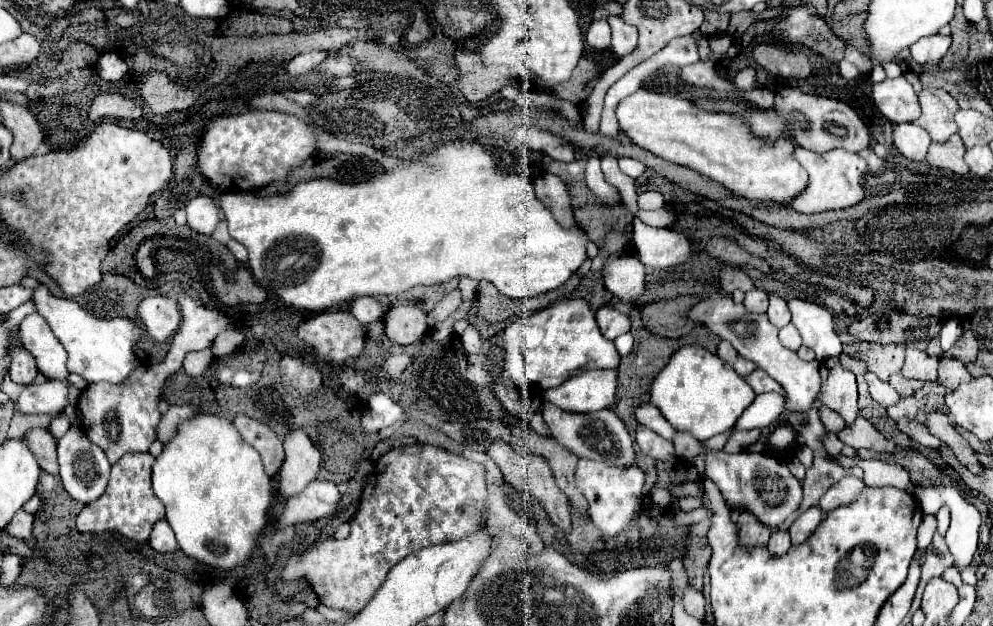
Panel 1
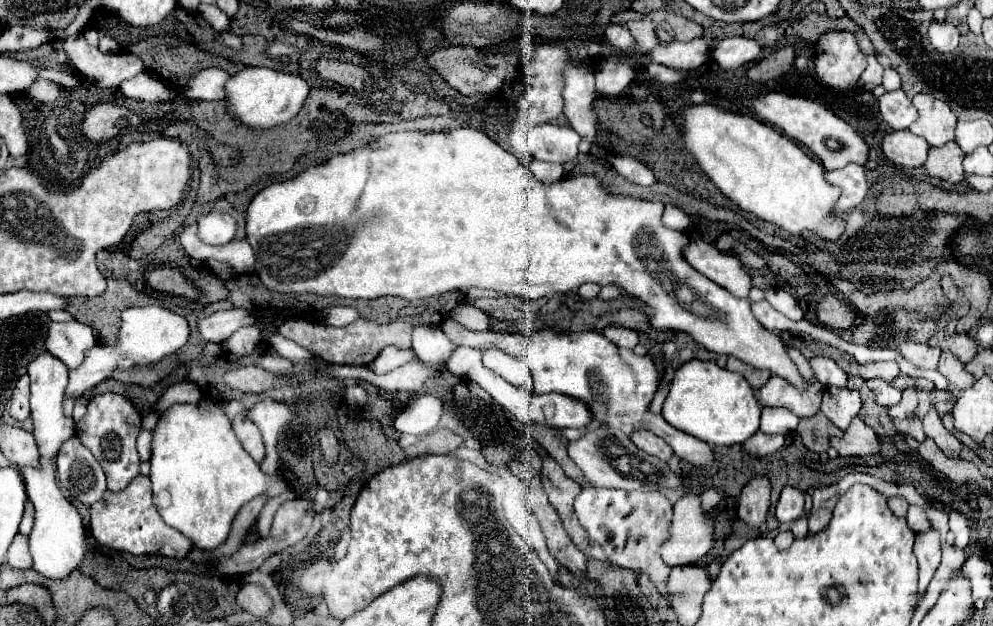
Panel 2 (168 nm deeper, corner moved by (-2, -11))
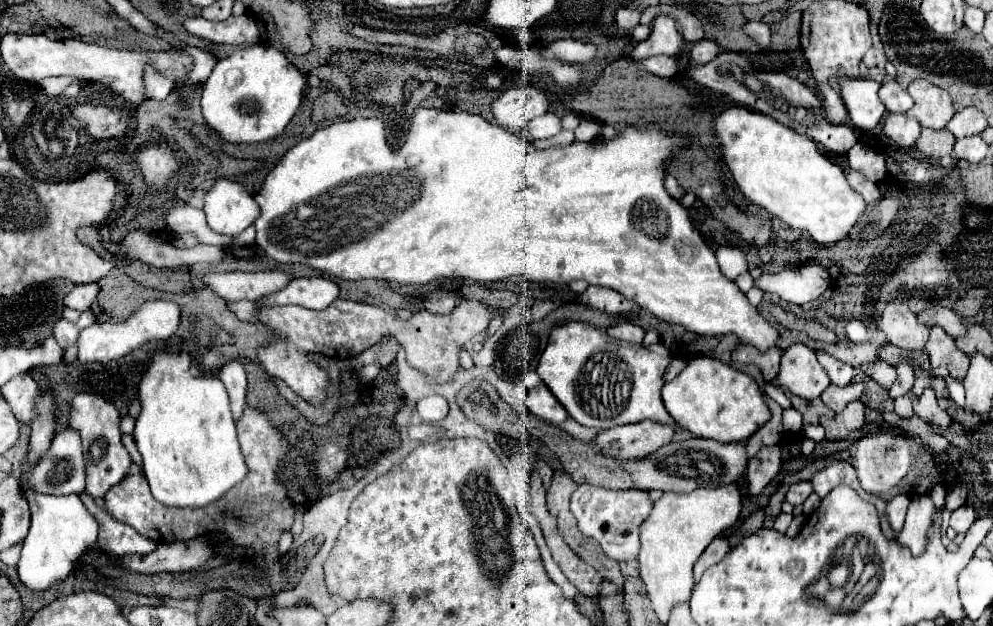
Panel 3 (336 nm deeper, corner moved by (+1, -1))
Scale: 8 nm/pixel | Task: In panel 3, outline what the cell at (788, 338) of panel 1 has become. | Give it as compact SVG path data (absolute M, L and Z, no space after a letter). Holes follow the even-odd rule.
M796 343L784 351L776 383L788 387L798 397L812 401L830 385L830 377L816 361L816 353L810 347Z

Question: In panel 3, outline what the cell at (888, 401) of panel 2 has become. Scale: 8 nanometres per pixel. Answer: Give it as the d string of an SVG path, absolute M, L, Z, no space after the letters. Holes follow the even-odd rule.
M876 359L874 363L868 363L868 365L864 367L864 371L866 371L876 383L880 383L880 385L886 387L886 389L890 389L890 385L892 385L894 379L896 379L894 367L888 365L888 363L882 361L882 359Z

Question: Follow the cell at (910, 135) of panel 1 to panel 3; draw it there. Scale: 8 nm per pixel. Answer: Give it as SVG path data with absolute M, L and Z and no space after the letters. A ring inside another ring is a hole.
M888 113L884 119L884 133L900 147L914 147L920 137L920 123L908 115Z

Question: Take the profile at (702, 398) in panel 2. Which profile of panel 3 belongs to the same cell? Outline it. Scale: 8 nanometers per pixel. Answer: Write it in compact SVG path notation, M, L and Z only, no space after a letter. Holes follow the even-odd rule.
M712 357L690 361L682 373L664 383L662 389L670 417L678 427L690 431L694 437L714 439L720 443L740 443L754 435L772 417L758 383L750 375Z

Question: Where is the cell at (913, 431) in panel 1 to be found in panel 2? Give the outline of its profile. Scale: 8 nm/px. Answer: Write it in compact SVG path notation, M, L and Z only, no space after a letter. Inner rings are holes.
M911 417L911 419L895 419L893 423L895 423L897 431L903 433L903 435L909 435L911 439L915 437L917 441L923 441L925 439L925 433L921 429L921 421L917 417Z

